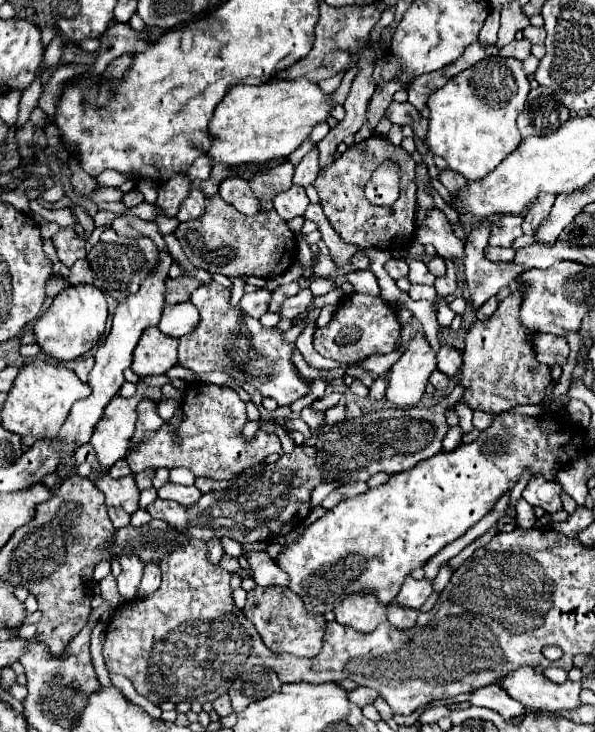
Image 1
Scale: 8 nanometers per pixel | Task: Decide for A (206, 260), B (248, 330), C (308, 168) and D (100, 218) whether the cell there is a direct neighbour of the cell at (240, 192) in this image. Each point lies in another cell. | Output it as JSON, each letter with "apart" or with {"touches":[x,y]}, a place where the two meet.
{"A":{"touches":[235,208]},"B":"apart","C":"apart","D":"apart"}

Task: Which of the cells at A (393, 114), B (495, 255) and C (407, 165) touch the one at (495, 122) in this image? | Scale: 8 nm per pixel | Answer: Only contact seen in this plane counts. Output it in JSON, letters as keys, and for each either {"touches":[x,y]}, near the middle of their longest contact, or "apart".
{"A":{"touches":[425,129]},"B":"apart","C":"apart"}

